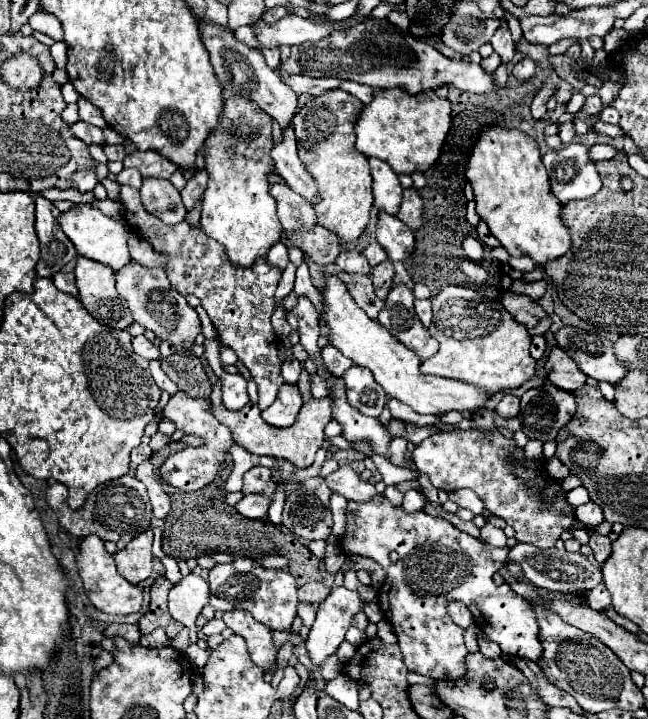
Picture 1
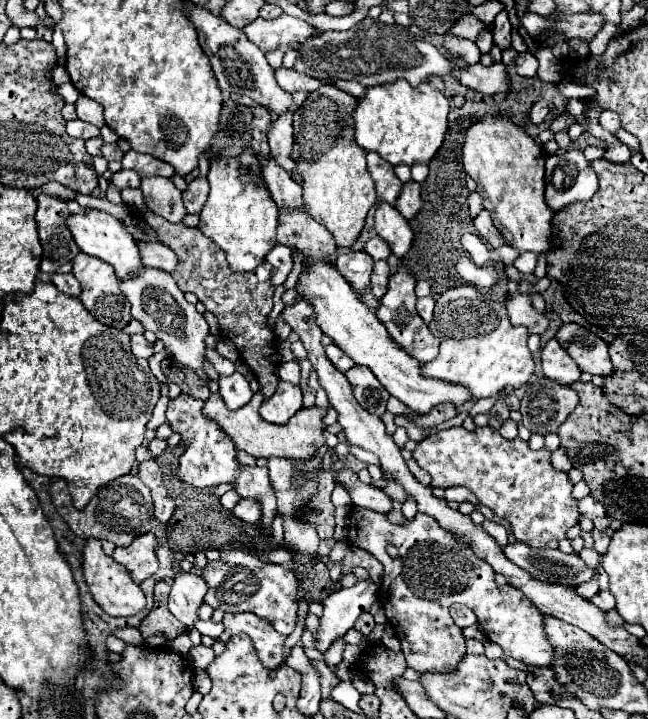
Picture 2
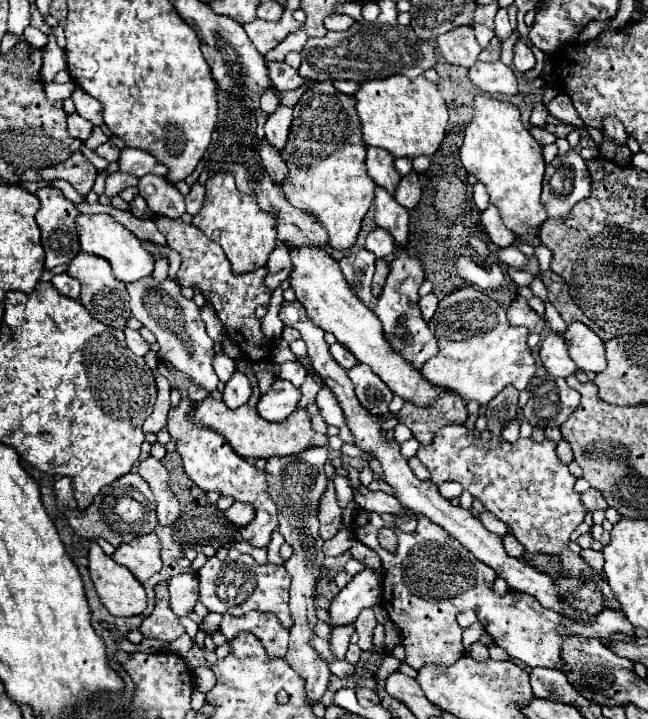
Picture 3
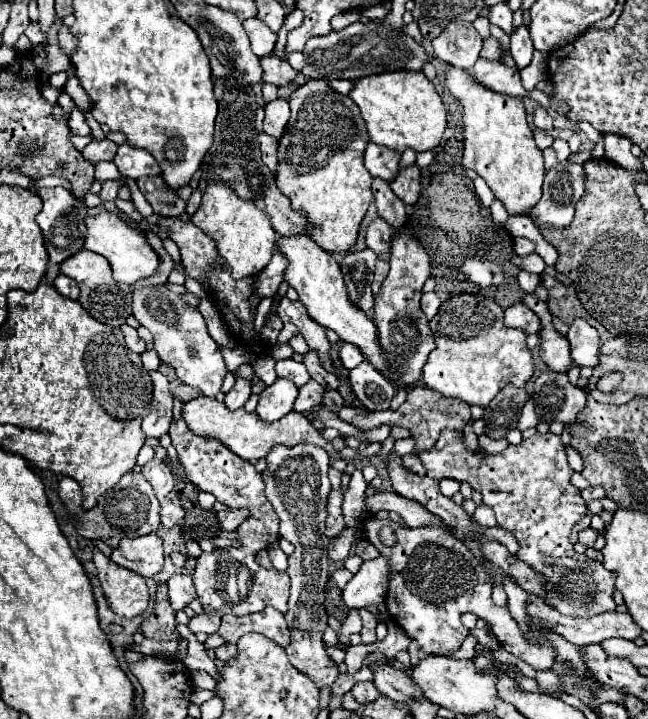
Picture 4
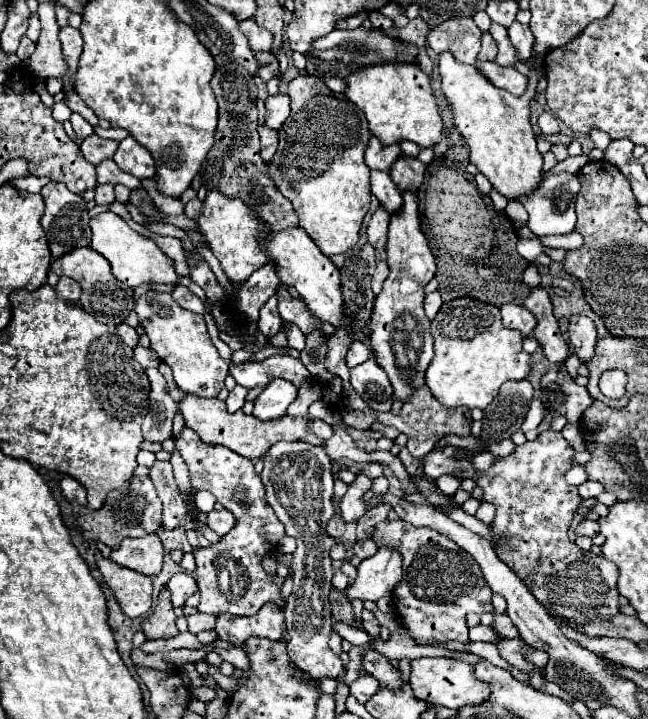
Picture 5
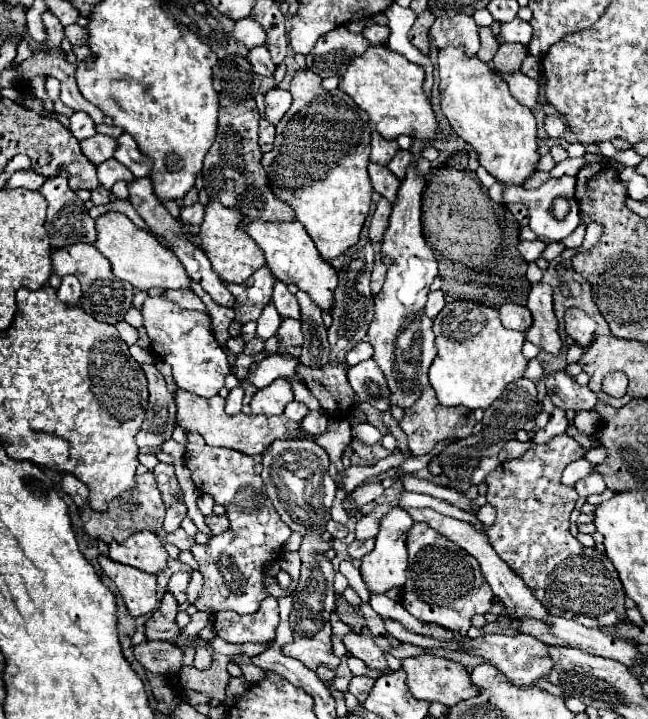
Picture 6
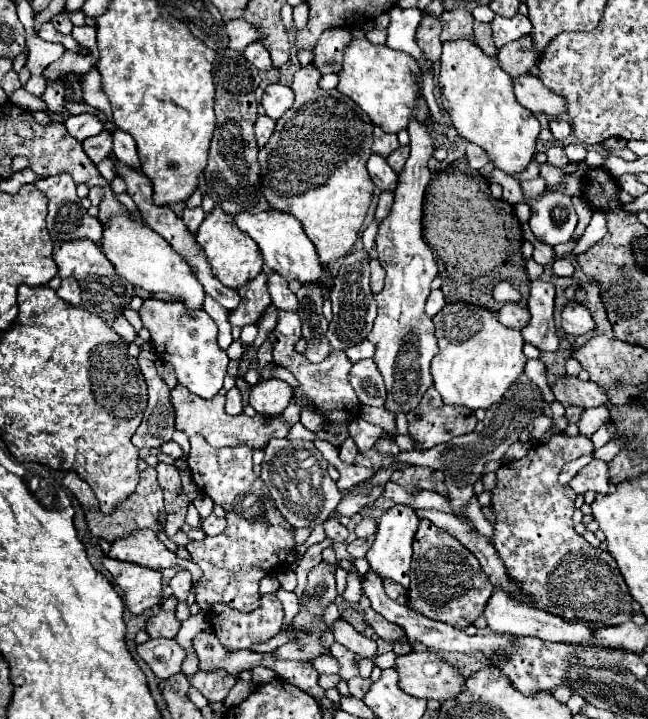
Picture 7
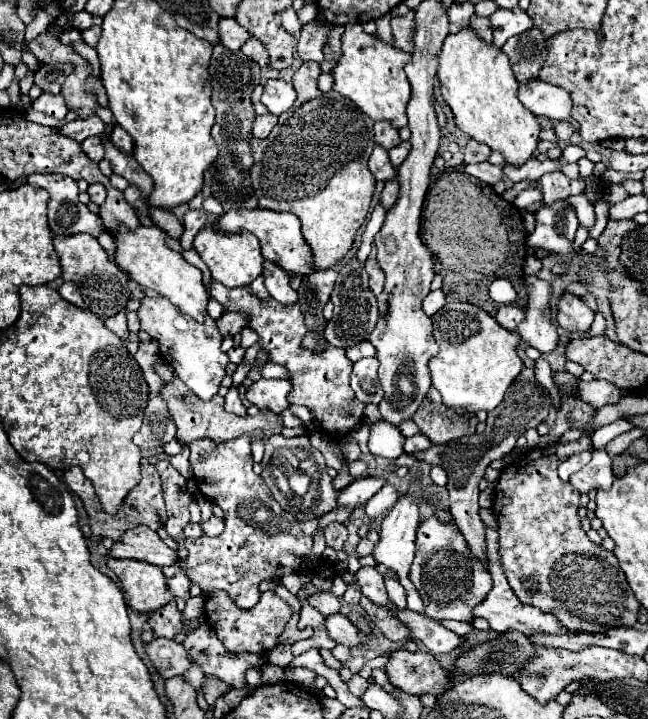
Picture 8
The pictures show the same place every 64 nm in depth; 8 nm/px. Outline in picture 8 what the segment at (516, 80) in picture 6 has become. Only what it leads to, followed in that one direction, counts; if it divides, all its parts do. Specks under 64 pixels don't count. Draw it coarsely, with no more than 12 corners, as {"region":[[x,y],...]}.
{"region":[[542,80],[520,84],[520,102],[536,116],[568,120],[568,92]]}

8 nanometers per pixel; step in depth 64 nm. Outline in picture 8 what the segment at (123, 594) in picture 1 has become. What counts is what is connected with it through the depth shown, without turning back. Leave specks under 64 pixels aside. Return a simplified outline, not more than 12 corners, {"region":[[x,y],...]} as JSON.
{"region":[[110,558],[126,602],[156,612],[174,600],[160,566]]}

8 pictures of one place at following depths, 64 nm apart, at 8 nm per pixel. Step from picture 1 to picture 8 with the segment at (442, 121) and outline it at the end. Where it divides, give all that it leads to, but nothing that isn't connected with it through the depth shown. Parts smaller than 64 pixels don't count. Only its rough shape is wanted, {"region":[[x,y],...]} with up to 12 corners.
{"region":[[346,24],[334,90],[406,126],[402,52]]}

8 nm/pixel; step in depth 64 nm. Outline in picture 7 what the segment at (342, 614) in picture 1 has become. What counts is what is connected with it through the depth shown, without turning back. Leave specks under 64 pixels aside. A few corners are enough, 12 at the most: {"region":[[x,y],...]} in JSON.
{"region":[[386,510],[366,554],[370,570],[408,588],[420,518]]}

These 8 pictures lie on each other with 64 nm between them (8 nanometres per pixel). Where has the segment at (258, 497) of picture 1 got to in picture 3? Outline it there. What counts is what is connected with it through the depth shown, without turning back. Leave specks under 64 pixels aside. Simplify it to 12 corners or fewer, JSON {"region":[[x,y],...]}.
{"region":[[234,502],[224,518],[236,528],[254,518],[250,504]]}

